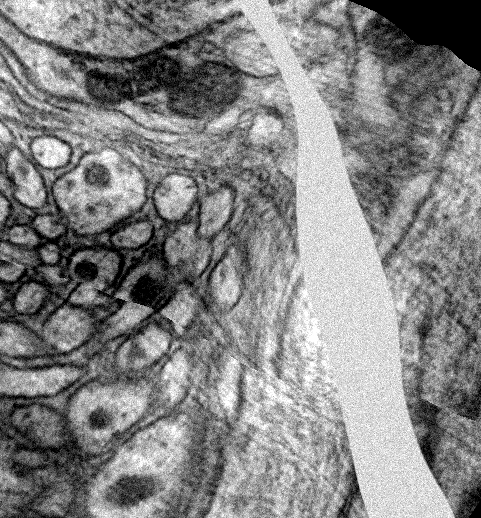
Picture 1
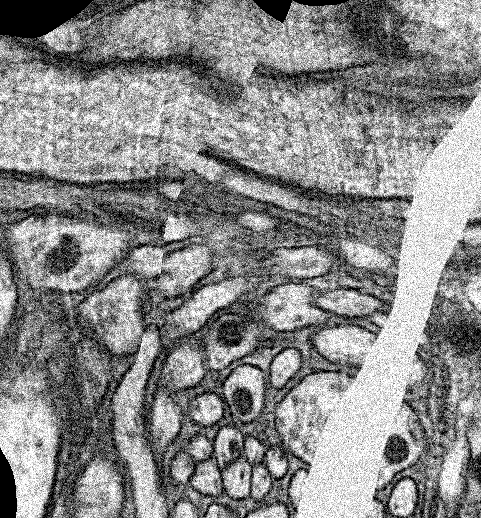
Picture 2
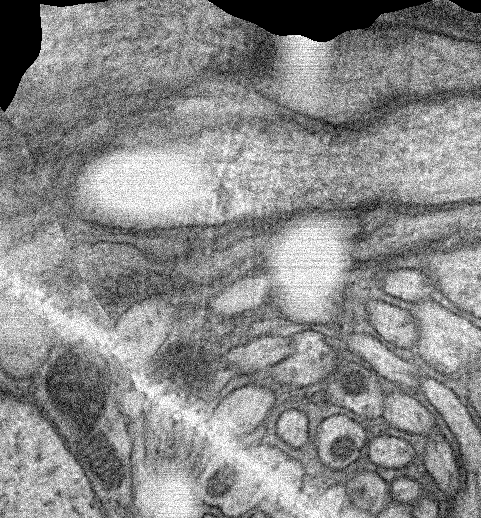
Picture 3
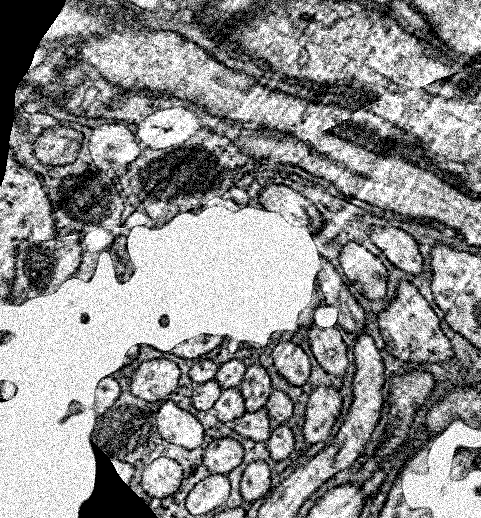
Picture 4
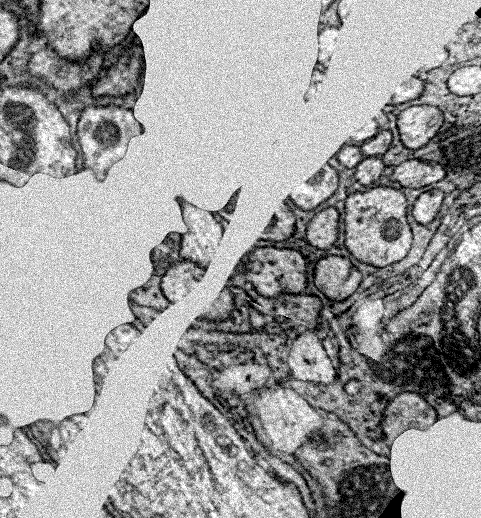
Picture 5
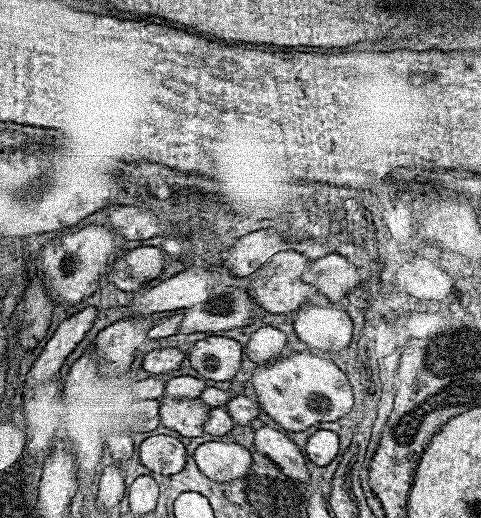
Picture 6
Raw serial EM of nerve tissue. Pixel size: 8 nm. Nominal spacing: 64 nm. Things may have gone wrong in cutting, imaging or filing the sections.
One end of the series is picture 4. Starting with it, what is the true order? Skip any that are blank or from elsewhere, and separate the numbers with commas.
4, 3, 2, 1, 6, 5

